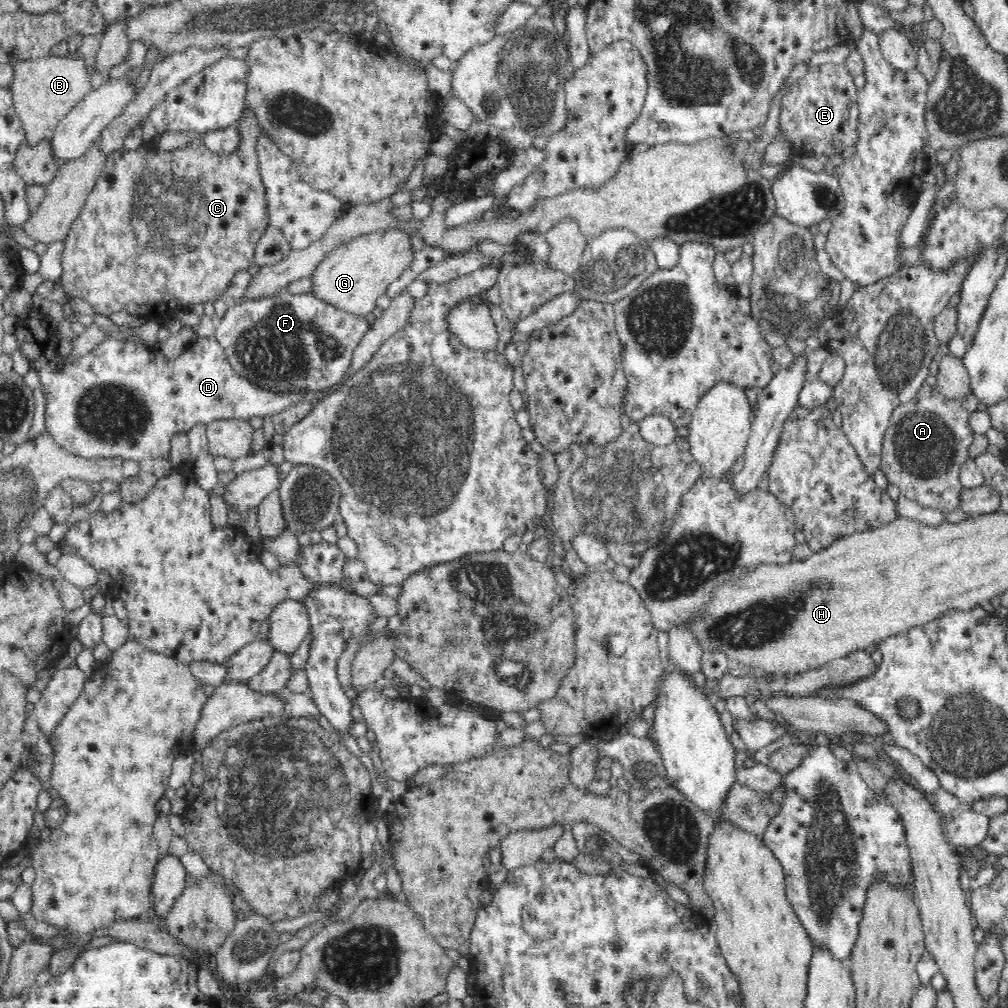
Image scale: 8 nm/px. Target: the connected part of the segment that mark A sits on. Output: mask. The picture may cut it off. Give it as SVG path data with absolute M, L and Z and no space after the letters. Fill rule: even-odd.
M926 383L912 400L896 410L884 434L879 470L890 484L898 486L900 495L942 513L958 508L960 466L969 459L973 439L968 414L960 401L945 398L937 386Z

